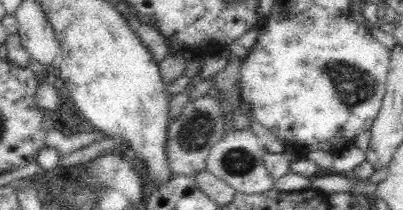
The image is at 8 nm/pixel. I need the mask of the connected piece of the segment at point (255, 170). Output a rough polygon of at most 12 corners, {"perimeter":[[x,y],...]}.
{"perimeter":[[252,130],[225,133],[206,169],[237,192],[273,188]]}

